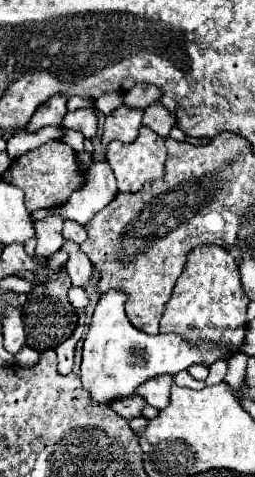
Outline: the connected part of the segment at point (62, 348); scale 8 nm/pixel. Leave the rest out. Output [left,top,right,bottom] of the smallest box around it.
[56,309,86,375]

